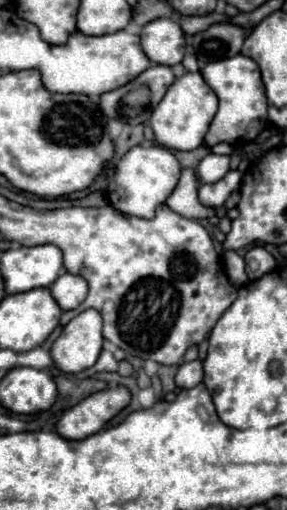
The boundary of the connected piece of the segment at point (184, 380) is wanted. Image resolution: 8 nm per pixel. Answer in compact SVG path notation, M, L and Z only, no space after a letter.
M200 360L180 364L180 368L176 372L176 386L178 388L194 388L194 386L202 384L202 380L204 380L204 370L202 370Z

